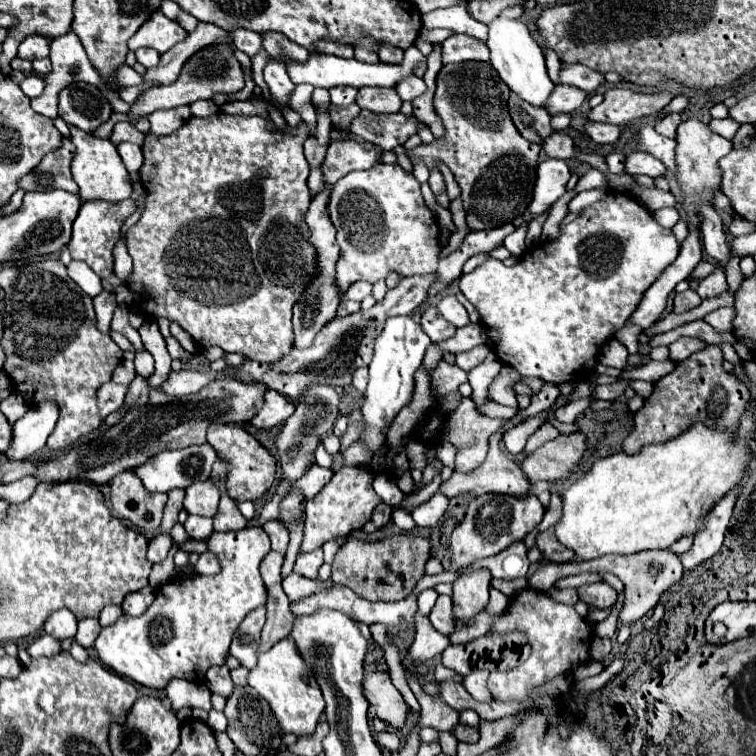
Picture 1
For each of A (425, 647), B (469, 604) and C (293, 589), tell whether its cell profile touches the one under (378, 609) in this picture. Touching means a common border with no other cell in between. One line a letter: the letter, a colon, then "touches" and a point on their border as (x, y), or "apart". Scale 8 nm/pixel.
A: touches (415, 621)
B: touches (457, 577)
C: touches (313, 593)

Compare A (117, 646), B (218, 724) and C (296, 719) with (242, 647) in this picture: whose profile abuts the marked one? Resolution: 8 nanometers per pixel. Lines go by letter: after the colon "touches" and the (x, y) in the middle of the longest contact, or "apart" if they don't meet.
A: touches (239, 625)
B: apart
C: touches (256, 662)

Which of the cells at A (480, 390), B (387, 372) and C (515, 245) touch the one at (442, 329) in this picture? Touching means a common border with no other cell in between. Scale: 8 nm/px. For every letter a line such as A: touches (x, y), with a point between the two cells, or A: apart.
A: apart
B: touches (425, 332)
C: apart

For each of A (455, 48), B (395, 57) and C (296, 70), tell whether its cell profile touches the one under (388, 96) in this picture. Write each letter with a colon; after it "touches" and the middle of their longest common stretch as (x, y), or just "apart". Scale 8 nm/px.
A: apart
B: apart
C: touches (375, 86)

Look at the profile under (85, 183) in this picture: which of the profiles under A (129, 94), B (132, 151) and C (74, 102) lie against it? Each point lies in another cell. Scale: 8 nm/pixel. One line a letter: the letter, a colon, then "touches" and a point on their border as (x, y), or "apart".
A: apart
B: touches (121, 159)
C: touches (79, 128)

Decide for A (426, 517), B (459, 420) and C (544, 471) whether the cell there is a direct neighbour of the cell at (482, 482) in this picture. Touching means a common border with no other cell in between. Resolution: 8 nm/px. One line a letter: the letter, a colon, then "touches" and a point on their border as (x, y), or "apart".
A: touches (443, 494)
B: touches (485, 457)
C: touches (523, 472)

